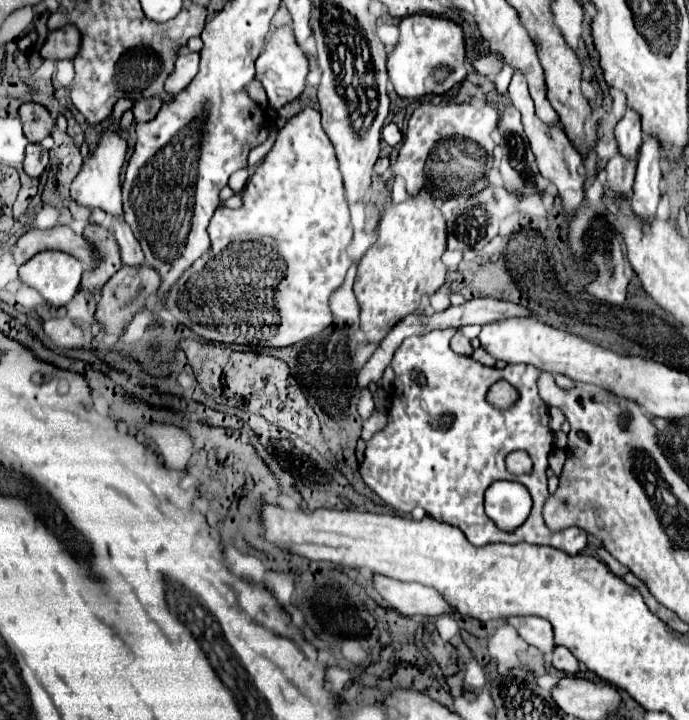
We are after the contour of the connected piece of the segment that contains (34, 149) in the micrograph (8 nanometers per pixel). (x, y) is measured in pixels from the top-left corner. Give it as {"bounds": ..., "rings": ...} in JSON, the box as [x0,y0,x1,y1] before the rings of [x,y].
{"bounds":[24,144,48,178],"rings":[[[28,144],[26,146],[26,160],[24,170],[28,176],[38,178],[48,166],[48,150],[42,144]]]}

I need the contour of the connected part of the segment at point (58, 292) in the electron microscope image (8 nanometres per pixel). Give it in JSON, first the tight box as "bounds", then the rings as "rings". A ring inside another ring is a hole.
{"bounds":[20,250,82,306],"rings":[[[44,250],[20,266],[20,280],[36,288],[50,304],[66,306],[80,288],[82,262],[66,252]]]}

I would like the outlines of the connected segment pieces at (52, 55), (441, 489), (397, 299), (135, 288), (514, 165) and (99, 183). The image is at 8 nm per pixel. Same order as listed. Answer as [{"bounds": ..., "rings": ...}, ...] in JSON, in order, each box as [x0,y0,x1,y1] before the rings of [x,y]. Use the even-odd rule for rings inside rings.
[{"bounds":[40,26,80,60],"rings":[[[64,26],[48,34],[40,54],[50,60],[72,60],[80,48],[80,32],[76,26]]]},{"bounds":[360,328,588,554],"rings":[[[448,328],[448,330],[432,330],[422,336],[410,336],[396,350],[394,360],[390,364],[396,378],[394,378],[394,392],[388,410],[388,422],[380,432],[376,432],[366,442],[364,460],[360,462],[362,480],[394,510],[410,512],[412,508],[422,506],[426,514],[430,514],[432,518],[460,528],[474,546],[486,546],[494,542],[506,542],[506,544],[528,542],[528,544],[552,546],[566,554],[580,554],[588,544],[588,534],[584,534],[584,530],[566,528],[562,532],[548,532],[542,520],[542,506],[544,500],[548,498],[546,468],[548,468],[548,454],[554,448],[554,434],[548,430],[548,406],[540,400],[536,388],[536,378],[540,370],[526,364],[506,366],[504,370],[482,366],[480,362],[468,356],[460,356],[452,352],[450,340],[454,334],[456,330]],[[498,380],[506,380],[520,390],[520,400],[508,410],[494,408],[486,402],[488,388]],[[514,450],[526,450],[530,454],[534,462],[532,468],[534,472],[514,476],[506,470],[504,458]],[[496,480],[520,482],[532,494],[534,508],[528,520],[522,526],[518,526],[514,532],[502,532],[484,512],[484,492]]]},{"bounds":[354,192,446,342],"rings":[[[430,192],[384,208],[376,230],[378,240],[360,260],[354,282],[354,294],[362,308],[360,326],[368,342],[380,342],[396,322],[414,314],[422,296],[434,294],[446,276],[446,266],[440,260],[446,250],[446,222]]]},{"bounds":[96,264,160,334],"rings":[[[142,264],[140,268],[120,268],[104,286],[102,296],[96,310],[96,320],[100,320],[110,334],[120,334],[122,328],[134,318],[134,314],[150,300],[160,286],[160,274],[154,268],[148,268],[148,264]]]},{"bounds":[498,104,550,196],"rings":[[[512,104],[504,106],[498,120],[498,132],[502,136],[500,172],[506,188],[516,190],[522,196],[542,194],[550,186],[550,182],[542,178],[540,170],[536,168],[534,154],[522,130],[520,112]]]},{"bounds":[70,126,126,216],"rings":[[[108,126],[106,130],[102,130],[100,140],[94,148],[92,154],[88,154],[86,162],[82,164],[82,170],[78,172],[78,176],[72,180],[72,188],[70,194],[76,202],[90,206],[90,208],[102,208],[108,212],[108,216],[122,216],[122,200],[120,200],[120,170],[126,158],[126,140],[122,136],[122,132],[118,132],[118,128]]]}]

